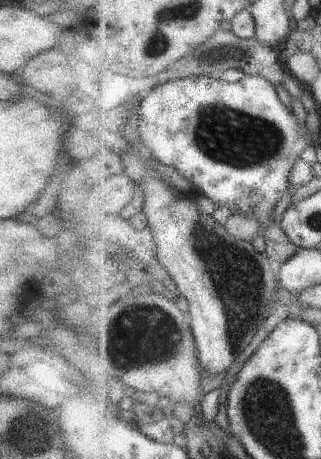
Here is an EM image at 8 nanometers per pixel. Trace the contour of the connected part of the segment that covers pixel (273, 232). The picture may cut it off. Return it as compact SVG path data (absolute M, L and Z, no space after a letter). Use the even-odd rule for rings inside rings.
M270 221L267 229L265 230L265 237L267 238L266 254L272 258L272 262L276 271L280 270L281 266L294 258L295 254L298 254L300 250L299 246L296 246L281 222Z

